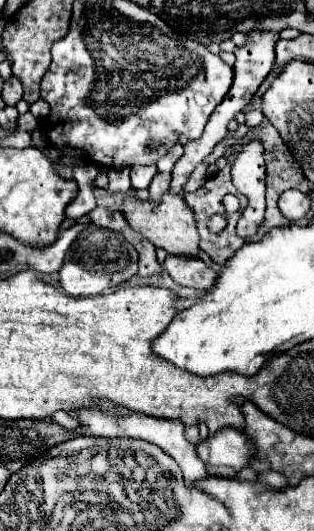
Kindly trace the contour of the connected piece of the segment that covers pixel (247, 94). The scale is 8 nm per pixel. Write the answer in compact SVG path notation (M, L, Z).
M253 30L253 32L249 32L247 36L249 36L247 44L235 48L237 60L235 60L235 80L233 80L233 88L229 90L229 94L225 96L225 100L213 110L213 116L209 118L203 136L201 136L199 140L189 140L189 142L185 144L185 154L183 154L183 158L181 158L181 160L175 164L175 168L173 168L173 182L171 182L171 192L173 192L173 194L181 194L183 184L187 182L189 174L193 172L193 168L195 168L197 164L201 164L205 156L211 154L211 150L215 148L215 144L219 144L219 142L223 140L223 136L227 136L227 124L229 124L229 120L233 120L235 114L237 114L239 110L243 110L243 108L251 102L253 94L257 92L257 88L261 86L261 82L265 80L265 76L271 72L271 68L273 68L273 64L275 64L275 44L277 44L277 40L279 40L279 34L277 34L277 32L271 32L271 30Z

